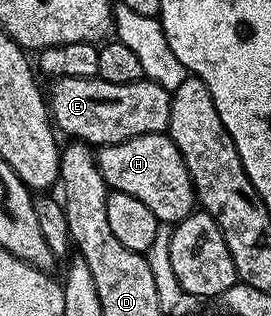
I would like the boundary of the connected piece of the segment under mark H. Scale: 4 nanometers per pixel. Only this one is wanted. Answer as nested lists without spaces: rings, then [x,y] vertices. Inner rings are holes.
[[[143,134],[127,142],[107,144],[98,147],[95,155],[106,189],[139,198],[139,202],[143,202],[162,225],[176,226],[179,221],[193,215],[197,204],[193,179],[183,162],[183,154],[179,154],[179,146],[175,146],[168,134]]]

